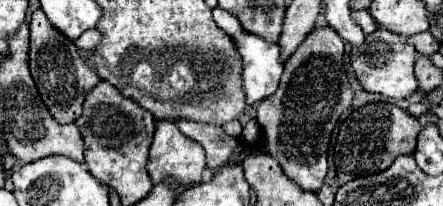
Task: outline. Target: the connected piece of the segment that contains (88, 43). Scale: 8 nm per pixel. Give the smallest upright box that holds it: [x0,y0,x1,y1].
[76,30,102,52]

